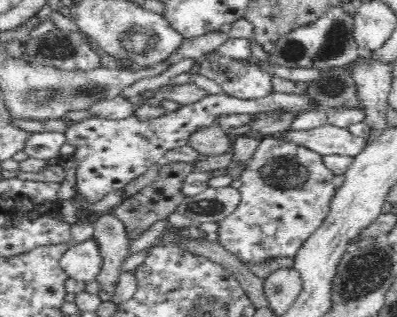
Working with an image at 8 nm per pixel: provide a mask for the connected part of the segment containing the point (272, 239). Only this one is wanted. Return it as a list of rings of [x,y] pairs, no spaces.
[[[275,136],[261,137],[260,146],[258,146],[254,157],[239,177],[242,181],[242,186],[240,186],[239,189],[239,194],[241,195],[240,205],[233,214],[230,214],[230,216],[218,223],[218,230],[216,232],[218,236],[216,241],[228,250],[228,252],[235,254],[243,263],[262,263],[270,258],[295,257],[297,252],[301,249],[301,246],[306,242],[306,239],[310,238],[310,235],[314,234],[314,232],[318,230],[318,227],[328,217],[329,209],[337,190],[332,183],[334,177],[335,175],[323,164],[323,157],[320,154],[317,154],[308,148],[303,148],[302,146],[281,142],[281,140]]]

